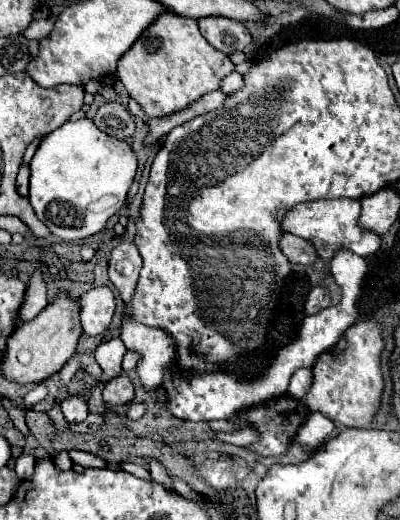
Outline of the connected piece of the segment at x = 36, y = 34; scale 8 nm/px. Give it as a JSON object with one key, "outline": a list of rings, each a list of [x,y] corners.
{"outline":[[[51,16],[51,18],[45,18],[45,20],[35,20],[35,22],[31,22],[29,24],[29,28],[23,32],[23,36],[25,38],[29,38],[29,40],[41,40],[43,36],[47,36],[49,32],[51,32],[51,22],[53,22],[55,18]]]}

